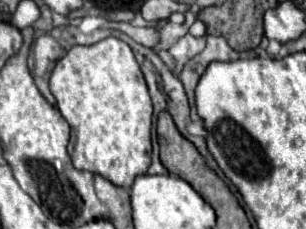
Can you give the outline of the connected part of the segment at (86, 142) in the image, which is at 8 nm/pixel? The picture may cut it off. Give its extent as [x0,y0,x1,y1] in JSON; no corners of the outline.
[50,37,152,189]

